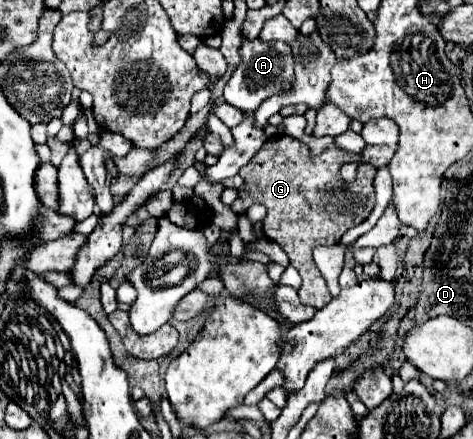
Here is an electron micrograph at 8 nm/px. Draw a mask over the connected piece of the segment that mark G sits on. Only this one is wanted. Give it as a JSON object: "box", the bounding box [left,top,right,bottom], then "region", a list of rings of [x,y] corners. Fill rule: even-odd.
{"box":[231,137,375,309],"region":[[[271,137],[263,143],[261,151],[249,161],[249,165],[245,165],[239,175],[243,177],[243,185],[239,187],[239,197],[237,201],[231,205],[231,209],[235,213],[243,213],[247,211],[251,205],[261,203],[267,207],[267,217],[263,219],[263,233],[265,237],[269,237],[271,241],[279,243],[281,249],[287,253],[291,265],[301,273],[303,285],[299,289],[299,299],[303,305],[315,307],[315,309],[323,309],[329,301],[329,289],[325,285],[323,275],[319,273],[315,261],[313,261],[313,249],[317,245],[333,245],[339,243],[339,239],[343,237],[343,233],[359,223],[363,223],[363,219],[369,217],[369,213],[375,207],[375,189],[373,189],[373,177],[375,177],[375,167],[371,165],[363,165],[359,163],[359,155],[357,153],[349,153],[339,149],[335,143],[331,143],[321,155],[311,157],[309,147],[303,141],[291,139],[291,137]],[[343,163],[357,163],[357,177],[353,181],[345,181],[341,177],[341,165]]]}

